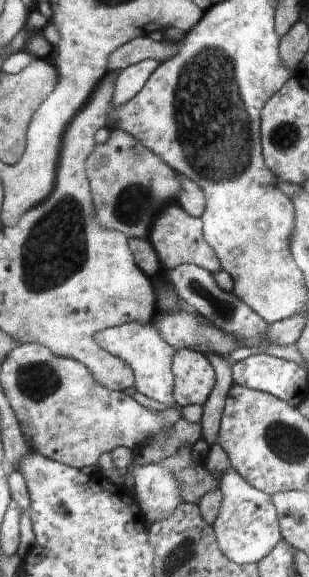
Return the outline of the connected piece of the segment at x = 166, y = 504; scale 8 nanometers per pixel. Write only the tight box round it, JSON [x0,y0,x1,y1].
[129,459,177,519]

